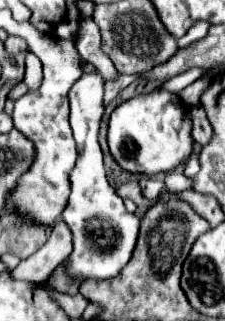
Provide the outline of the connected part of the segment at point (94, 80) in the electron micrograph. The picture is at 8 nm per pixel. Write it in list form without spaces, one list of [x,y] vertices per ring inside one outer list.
[[[84,73],[74,83],[74,89],[70,89],[70,125],[78,145],[78,159],[70,173],[72,193],[62,219],[68,223],[74,235],[74,251],[66,259],[68,269],[72,275],[82,275],[86,279],[116,277],[134,251],[140,225],[138,215],[126,211],[124,201],[114,193],[106,179],[102,149],[98,145],[98,125],[104,113],[102,95],[104,79],[100,73]]]

